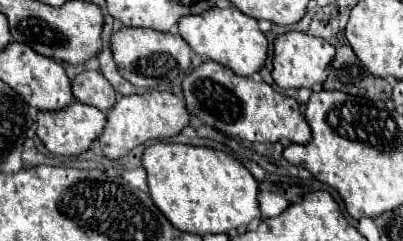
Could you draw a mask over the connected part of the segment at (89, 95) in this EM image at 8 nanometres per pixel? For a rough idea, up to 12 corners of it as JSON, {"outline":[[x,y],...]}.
{"outline":[[98,70],[72,80],[78,102],[108,112],[116,104],[112,84]]}

